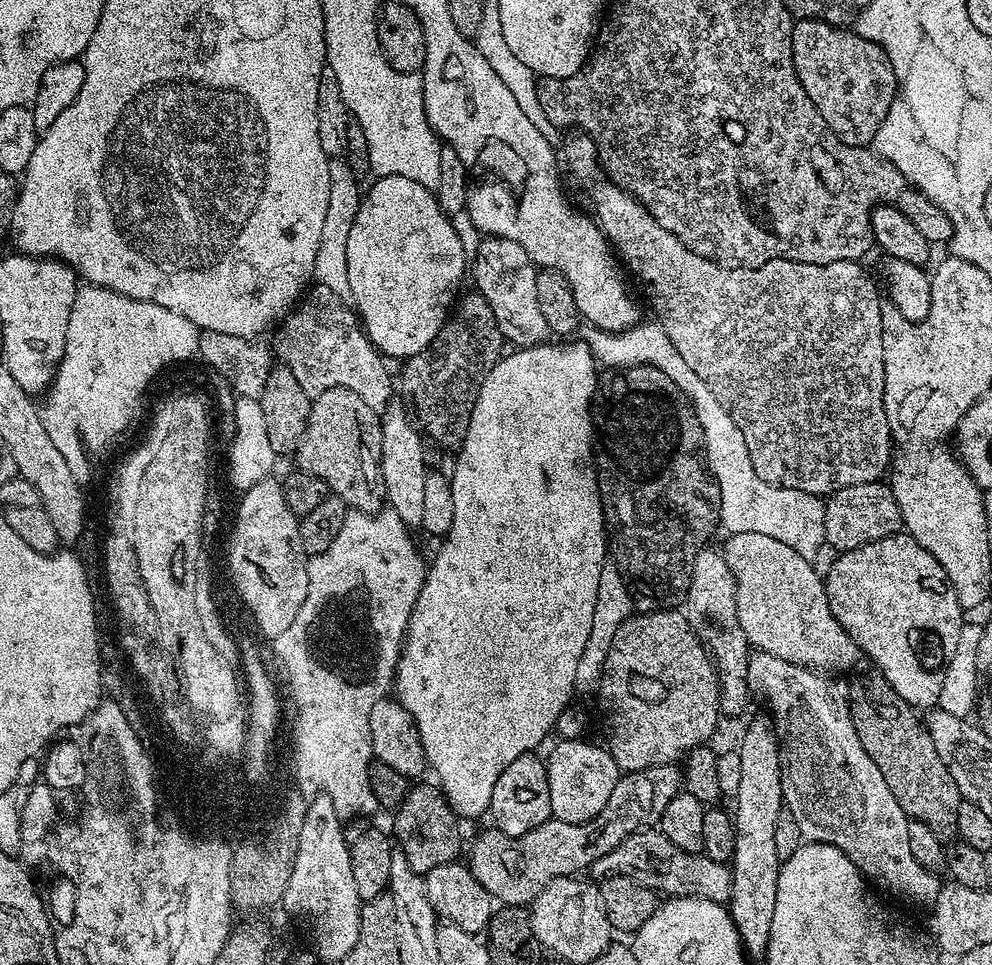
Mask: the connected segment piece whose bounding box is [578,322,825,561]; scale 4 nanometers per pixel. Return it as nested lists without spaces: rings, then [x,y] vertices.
[[[637,322],[625,332],[604,332],[601,328],[584,326],[579,329],[578,340],[590,349],[603,367],[605,364],[608,368],[616,368],[612,370],[653,364],[692,403],[692,409],[695,410],[700,428],[704,432],[702,452],[706,457],[706,467],[720,491],[720,523],[723,531],[726,530],[725,533],[766,534],[769,538],[778,538],[778,542],[786,542],[786,546],[802,554],[802,558],[815,561],[820,548],[825,547],[825,501],[802,490],[779,488],[762,482],[762,478],[754,474],[742,430],[738,430],[734,418],[730,418],[730,414],[720,405],[710,386],[706,386],[706,382],[702,382],[702,378],[698,378],[698,374],[690,370],[686,358],[678,354],[674,342],[670,342],[662,325],[659,322],[644,323]]]

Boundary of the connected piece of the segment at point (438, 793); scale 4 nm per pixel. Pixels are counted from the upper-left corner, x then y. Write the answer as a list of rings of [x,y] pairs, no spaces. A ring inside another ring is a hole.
[[[420,782],[409,787],[407,796],[394,812],[396,815],[395,843],[400,852],[406,856],[410,868],[421,874],[434,870],[434,866],[451,864],[459,857],[456,855],[460,852],[461,824],[452,807],[448,805],[443,791],[435,783],[432,783],[433,785],[424,783]]]

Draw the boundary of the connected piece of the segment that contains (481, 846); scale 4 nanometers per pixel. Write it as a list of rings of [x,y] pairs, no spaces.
[[[659,764],[658,767],[650,767],[644,772],[623,773],[616,780],[613,793],[602,810],[585,823],[562,822],[561,819],[552,817],[534,830],[527,831],[520,837],[506,835],[505,832],[492,826],[478,840],[469,861],[469,868],[476,876],[476,880],[490,893],[495,901],[501,905],[518,905],[525,907],[531,905],[538,893],[545,888],[550,881],[560,876],[576,876],[580,871],[591,869],[594,862],[610,854],[617,849],[632,833],[645,831],[655,827],[662,816],[666,806],[679,795],[683,787],[683,771],[676,764]]]

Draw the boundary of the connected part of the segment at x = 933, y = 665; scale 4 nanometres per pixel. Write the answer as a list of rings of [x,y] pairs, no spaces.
[[[898,531],[886,538],[878,538],[878,542],[870,542],[861,548],[855,548],[849,552],[841,552],[835,559],[836,561],[833,562],[832,569],[829,570],[828,576],[826,572],[826,579],[824,580],[824,589],[828,595],[830,610],[834,614],[834,618],[838,618],[838,622],[844,627],[846,634],[850,634],[850,638],[854,638],[854,642],[860,647],[861,653],[867,659],[869,656],[880,667],[877,668],[879,675],[883,676],[885,685],[889,689],[892,687],[896,691],[893,693],[899,699],[905,700],[907,704],[911,704],[913,709],[916,710],[921,710],[920,708],[928,708],[927,710],[935,709],[940,703],[942,678],[946,678],[946,666],[954,654],[954,646],[958,646],[960,628],[966,623],[965,613],[958,602],[958,594],[954,590],[946,570],[938,562],[938,558],[934,558],[934,554],[927,552],[913,536],[907,535],[903,531]]]

